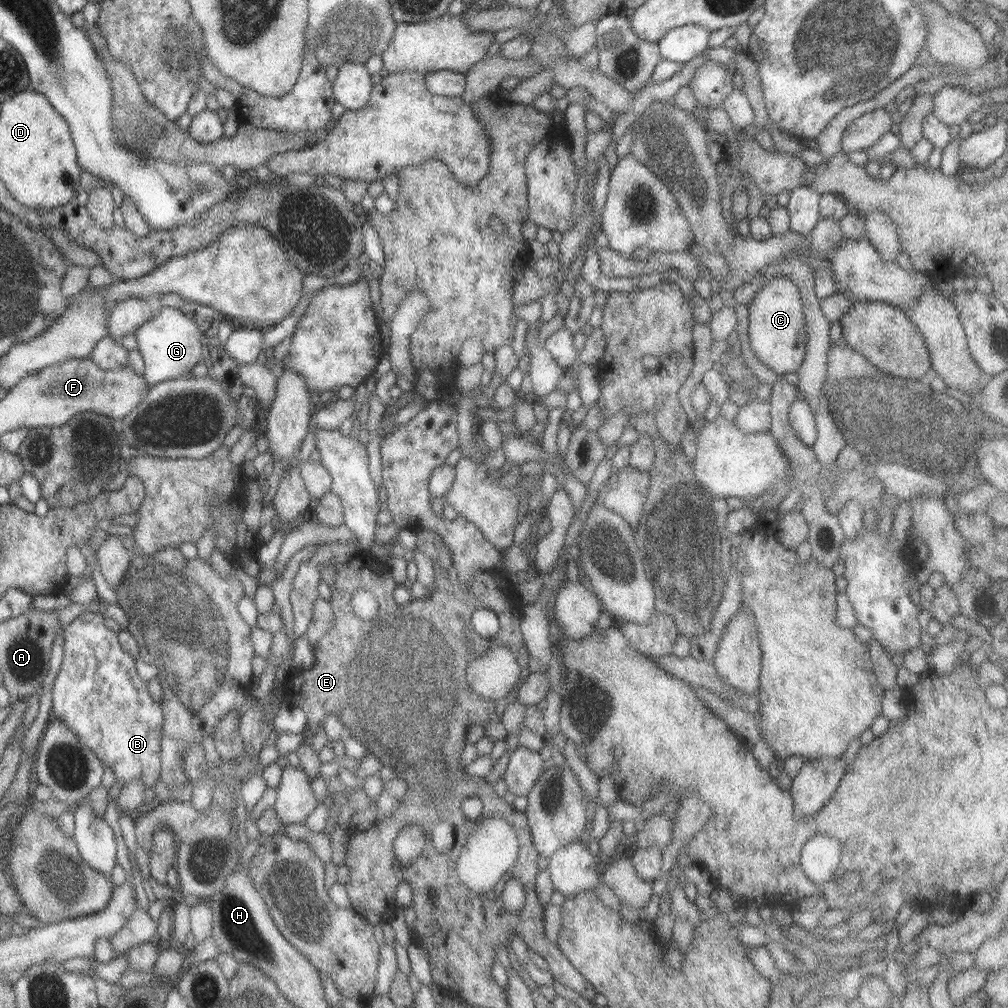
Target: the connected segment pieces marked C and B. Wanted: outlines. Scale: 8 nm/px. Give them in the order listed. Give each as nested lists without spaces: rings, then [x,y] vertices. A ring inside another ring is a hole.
[[[769,273],[747,310],[747,342],[754,358],[775,375],[795,372],[804,357],[806,336],[800,294],[793,281]]]
[[[86,610],[63,629],[63,658],[50,692],[50,716],[60,720],[103,767],[111,770],[114,782],[119,786],[138,780],[147,791],[151,791],[160,778],[159,744],[163,713],[159,701],[149,695],[147,681],[135,672],[134,658],[119,647],[118,633],[103,624],[104,617]]]

